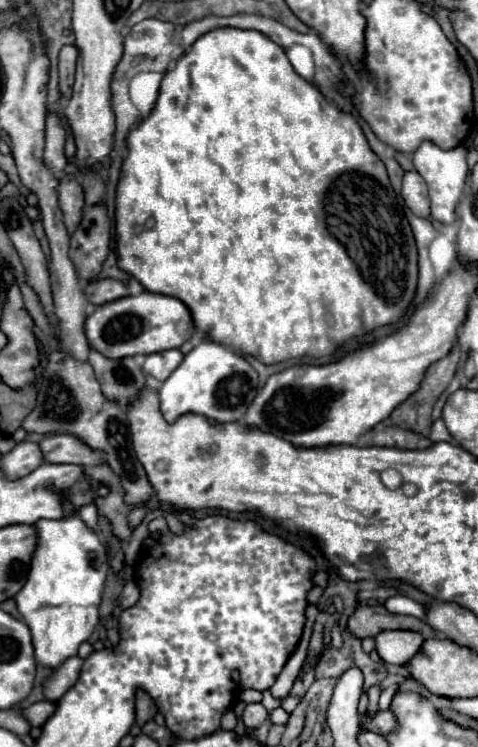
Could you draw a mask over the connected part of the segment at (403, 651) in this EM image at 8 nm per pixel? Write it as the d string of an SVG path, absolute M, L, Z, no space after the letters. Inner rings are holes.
M380 631L374 641L378 655L394 665L408 663L424 643L422 635L416 631Z

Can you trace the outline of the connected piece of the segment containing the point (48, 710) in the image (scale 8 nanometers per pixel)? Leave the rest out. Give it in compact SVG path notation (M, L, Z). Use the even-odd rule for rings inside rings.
M40 701L40 703L34 703L30 707L24 707L20 709L20 713L24 715L24 719L28 719L28 723L32 727L42 727L44 721L54 713L56 705L50 703L50 701Z

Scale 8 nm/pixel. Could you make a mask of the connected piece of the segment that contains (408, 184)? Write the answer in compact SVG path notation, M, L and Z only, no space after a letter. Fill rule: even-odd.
M416 171L404 173L402 181L402 197L410 211L418 217L430 217L430 199L424 179Z

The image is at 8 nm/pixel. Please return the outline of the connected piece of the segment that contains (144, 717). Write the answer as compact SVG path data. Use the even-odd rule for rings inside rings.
M138 689L136 691L136 723L142 727L156 713L158 713L158 709L156 709L152 697L144 689Z

